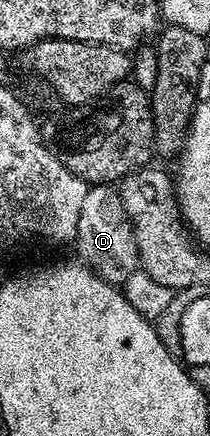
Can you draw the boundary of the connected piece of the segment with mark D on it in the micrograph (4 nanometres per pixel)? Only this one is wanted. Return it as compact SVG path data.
M94 184L89 187L80 208L78 225L77 257L93 268L95 272L116 287L121 287L140 268L138 245L130 223L124 220L122 198L119 191L110 184Z

